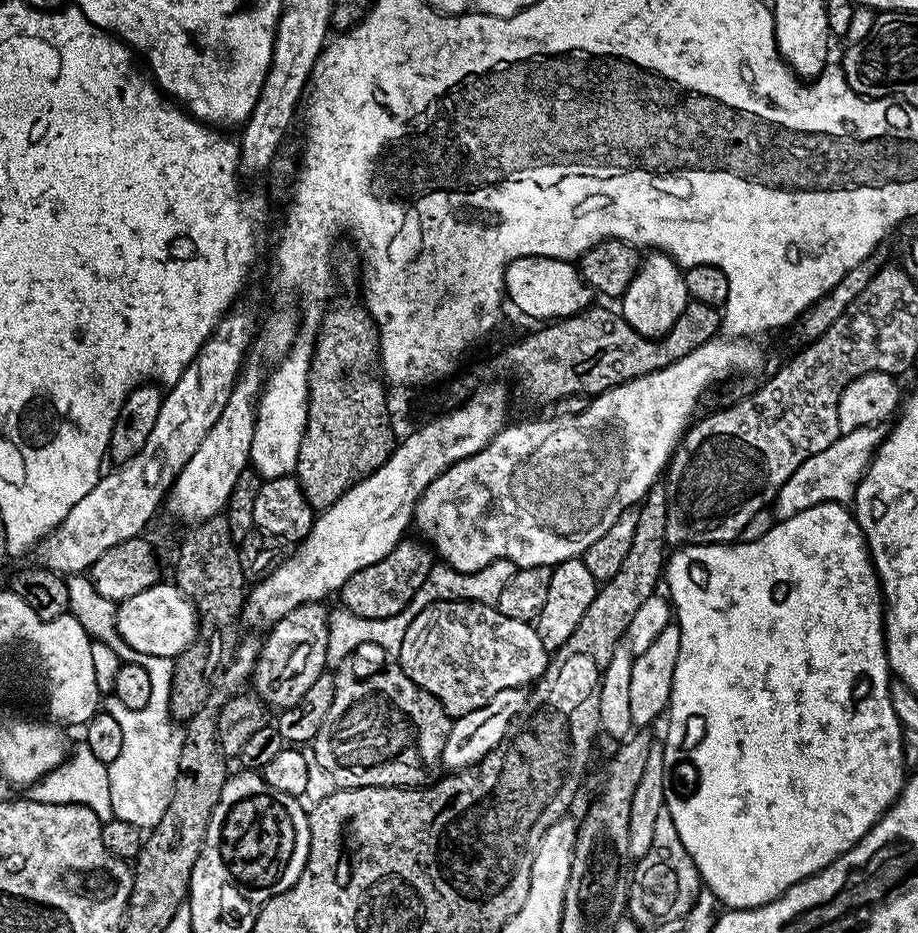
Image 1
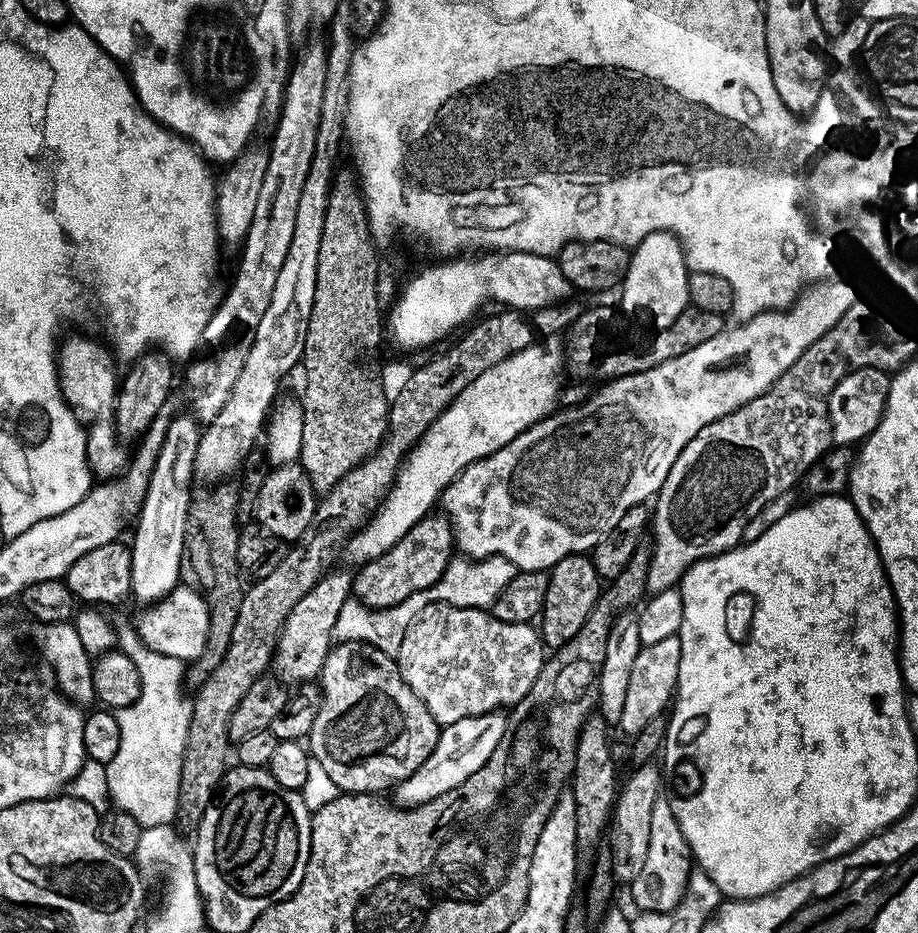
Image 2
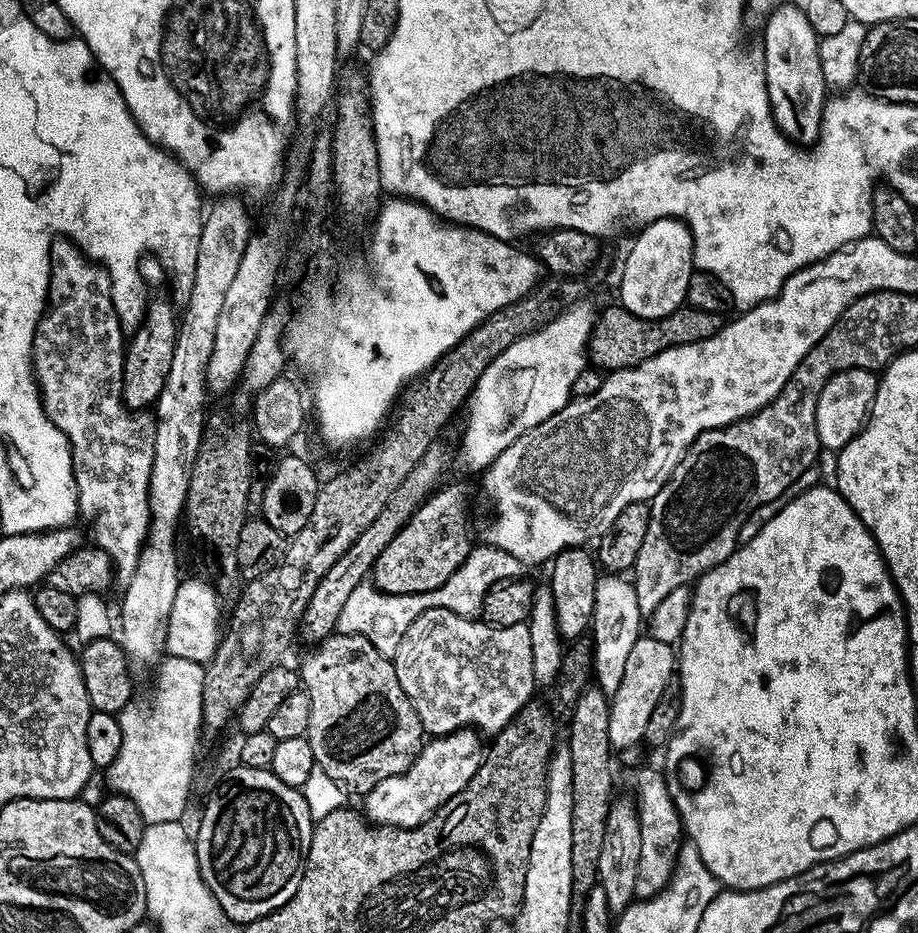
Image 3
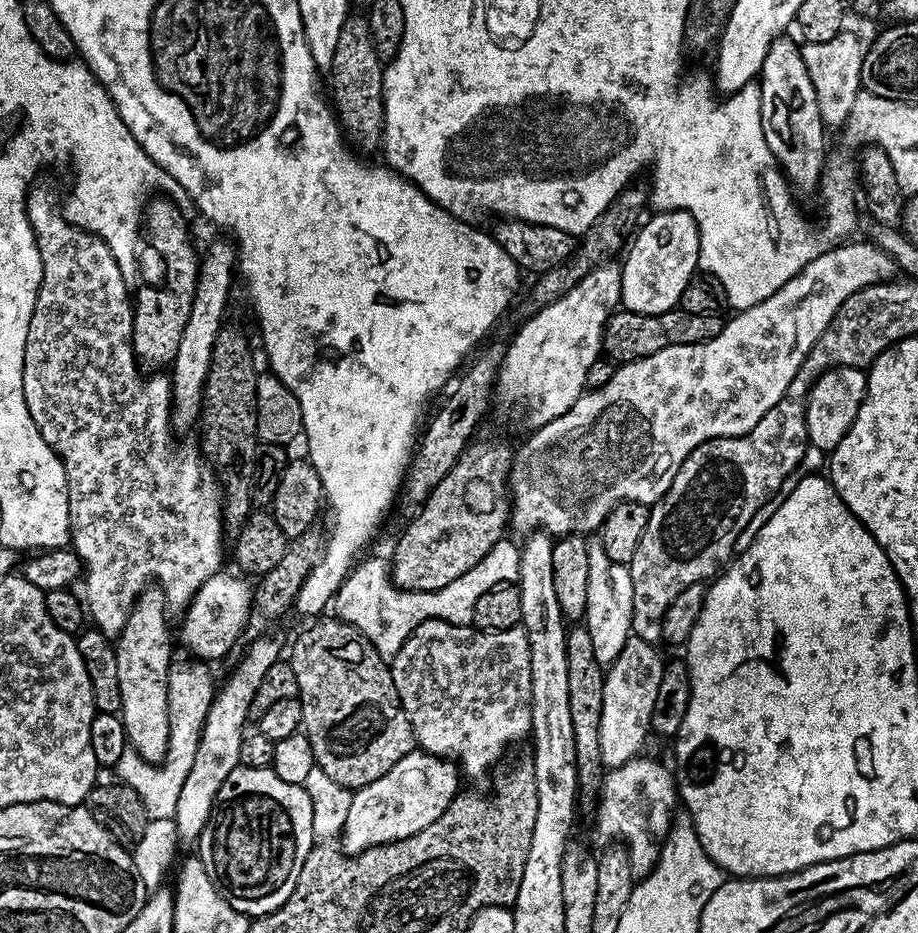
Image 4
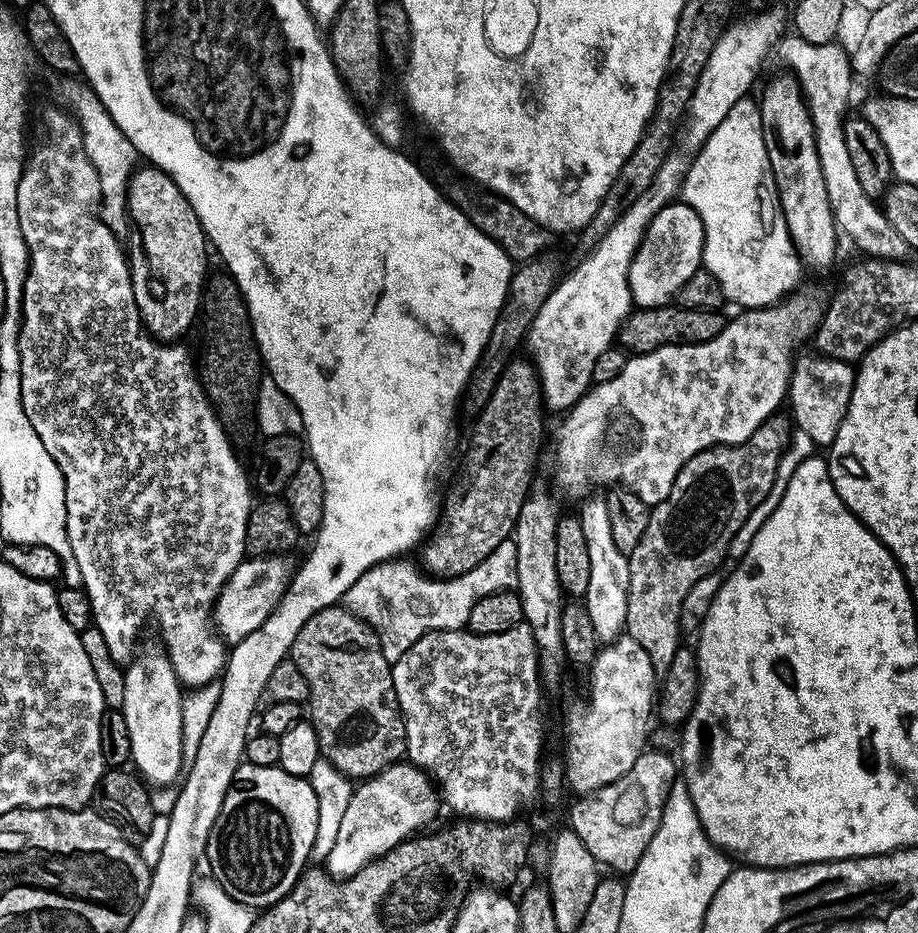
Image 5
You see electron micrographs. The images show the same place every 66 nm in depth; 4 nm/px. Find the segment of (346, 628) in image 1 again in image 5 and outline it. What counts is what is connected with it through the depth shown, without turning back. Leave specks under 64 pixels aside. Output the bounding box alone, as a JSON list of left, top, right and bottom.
[342,538,518,665]

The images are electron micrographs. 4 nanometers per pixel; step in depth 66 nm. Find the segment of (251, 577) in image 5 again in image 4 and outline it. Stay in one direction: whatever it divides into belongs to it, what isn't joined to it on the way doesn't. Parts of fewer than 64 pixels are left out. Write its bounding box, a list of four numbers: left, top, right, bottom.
[180,570,254,661]

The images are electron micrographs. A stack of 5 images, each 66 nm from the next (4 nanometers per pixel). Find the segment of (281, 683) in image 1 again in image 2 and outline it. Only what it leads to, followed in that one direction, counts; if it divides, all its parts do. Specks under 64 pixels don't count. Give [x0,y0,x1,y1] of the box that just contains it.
[271,570,353,686]

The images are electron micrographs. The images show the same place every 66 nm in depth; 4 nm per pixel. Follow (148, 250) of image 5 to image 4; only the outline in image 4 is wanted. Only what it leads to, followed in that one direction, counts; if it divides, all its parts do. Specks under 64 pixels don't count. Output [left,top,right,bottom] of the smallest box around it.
[132,198,200,370]

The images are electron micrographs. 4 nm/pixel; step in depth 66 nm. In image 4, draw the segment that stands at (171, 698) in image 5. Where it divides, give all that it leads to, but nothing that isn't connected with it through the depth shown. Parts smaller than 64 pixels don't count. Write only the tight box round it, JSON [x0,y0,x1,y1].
[115,586,174,764]

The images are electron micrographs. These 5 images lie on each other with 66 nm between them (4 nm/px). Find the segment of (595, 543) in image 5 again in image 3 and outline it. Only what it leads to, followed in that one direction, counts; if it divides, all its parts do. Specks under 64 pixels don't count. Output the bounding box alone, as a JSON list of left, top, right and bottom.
[590,573,644,698]

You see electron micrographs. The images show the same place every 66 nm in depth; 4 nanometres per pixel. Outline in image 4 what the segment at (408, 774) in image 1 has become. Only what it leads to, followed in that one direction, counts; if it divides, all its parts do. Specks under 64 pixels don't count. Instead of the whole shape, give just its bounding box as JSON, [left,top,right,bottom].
[290,618,414,789]

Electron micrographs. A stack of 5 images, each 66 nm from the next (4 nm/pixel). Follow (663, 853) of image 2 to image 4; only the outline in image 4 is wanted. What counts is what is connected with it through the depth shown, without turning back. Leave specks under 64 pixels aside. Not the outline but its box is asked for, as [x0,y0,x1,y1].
[594,754,678,878]

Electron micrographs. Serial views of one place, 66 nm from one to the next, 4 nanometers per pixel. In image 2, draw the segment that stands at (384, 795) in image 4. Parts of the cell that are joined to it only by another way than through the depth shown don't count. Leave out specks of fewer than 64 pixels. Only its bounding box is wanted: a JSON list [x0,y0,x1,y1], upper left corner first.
[393,710,507,808]

